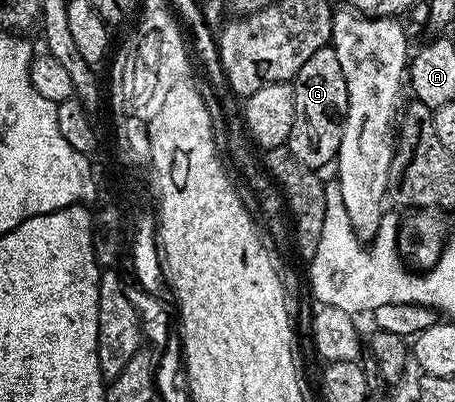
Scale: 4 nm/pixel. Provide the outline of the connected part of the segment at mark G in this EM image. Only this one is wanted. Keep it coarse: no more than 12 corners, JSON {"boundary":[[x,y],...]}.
{"boundary":[[332,45],[293,77],[294,160],[336,159],[347,80]]}

